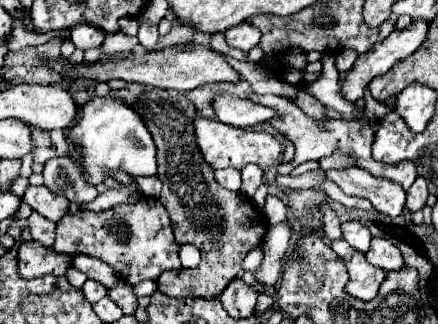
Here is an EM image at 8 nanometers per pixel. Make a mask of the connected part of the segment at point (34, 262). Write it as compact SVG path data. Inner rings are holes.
M25 241L19 247L19 273L25 279L41 277L47 273L65 275L69 267L73 267L71 255L57 253L53 247L45 247L37 241Z

